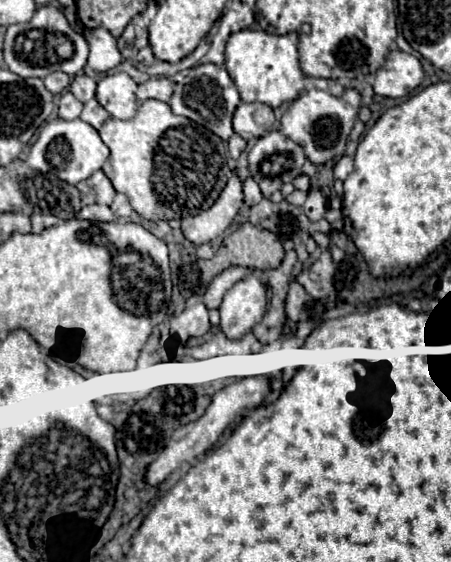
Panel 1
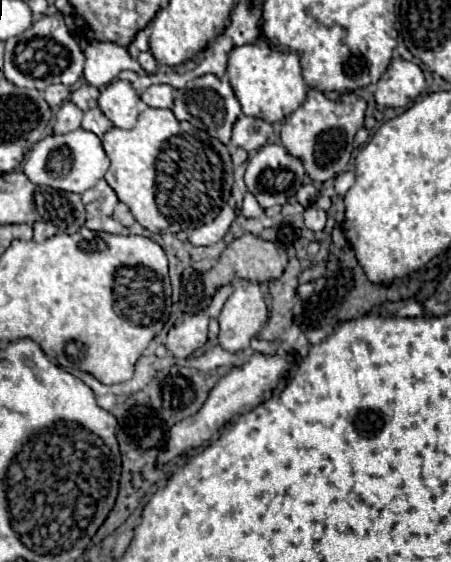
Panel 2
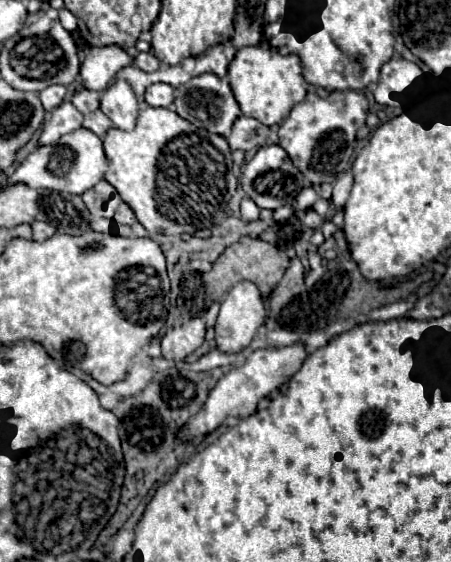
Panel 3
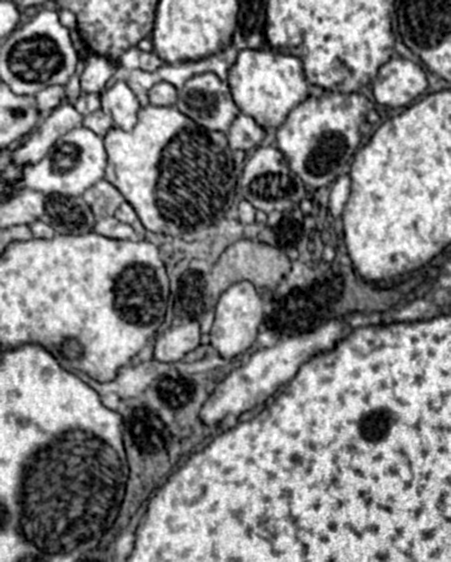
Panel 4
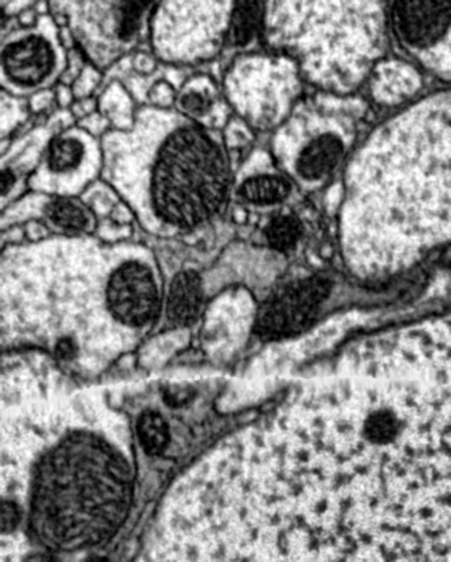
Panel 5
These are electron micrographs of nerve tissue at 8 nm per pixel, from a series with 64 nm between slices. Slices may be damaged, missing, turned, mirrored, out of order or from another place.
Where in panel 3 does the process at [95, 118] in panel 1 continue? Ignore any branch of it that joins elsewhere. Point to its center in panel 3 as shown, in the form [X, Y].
[99, 122]

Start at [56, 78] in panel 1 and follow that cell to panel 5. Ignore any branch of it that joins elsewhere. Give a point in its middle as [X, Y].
[40, 102]

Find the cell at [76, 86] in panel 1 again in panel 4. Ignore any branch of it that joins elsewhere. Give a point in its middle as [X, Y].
[89, 103]

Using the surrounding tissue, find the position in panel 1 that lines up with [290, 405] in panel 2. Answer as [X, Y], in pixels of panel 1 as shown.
[292, 413]

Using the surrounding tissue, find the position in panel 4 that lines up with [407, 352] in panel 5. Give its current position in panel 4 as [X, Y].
[412, 351]

